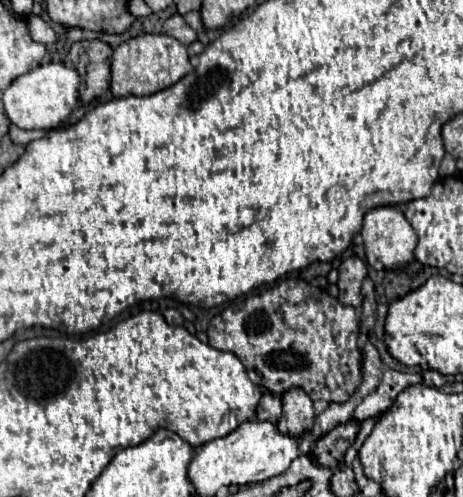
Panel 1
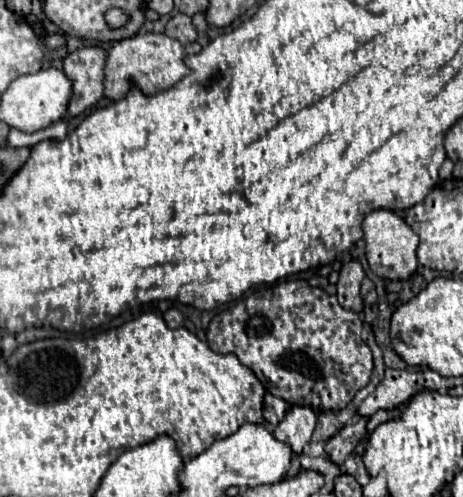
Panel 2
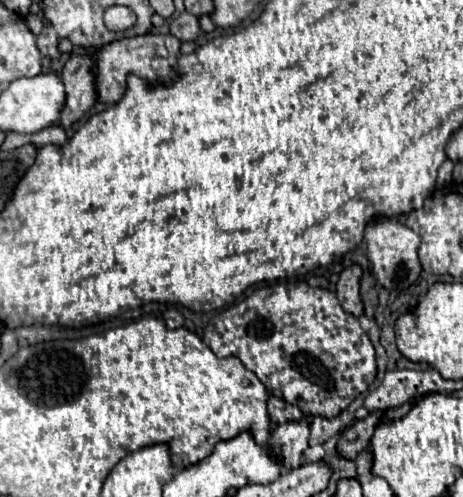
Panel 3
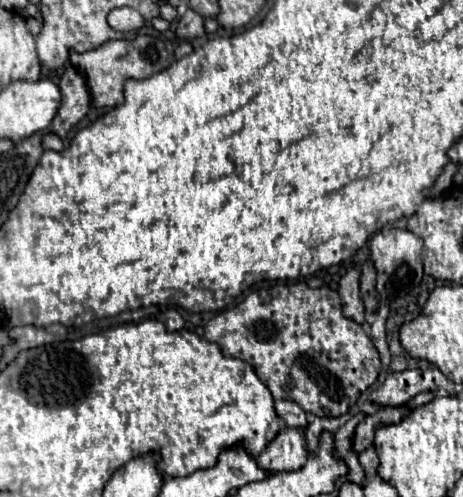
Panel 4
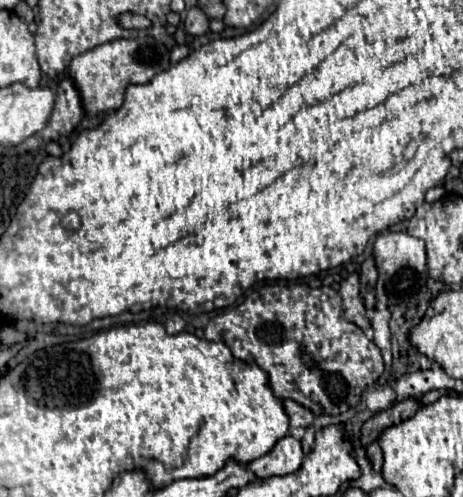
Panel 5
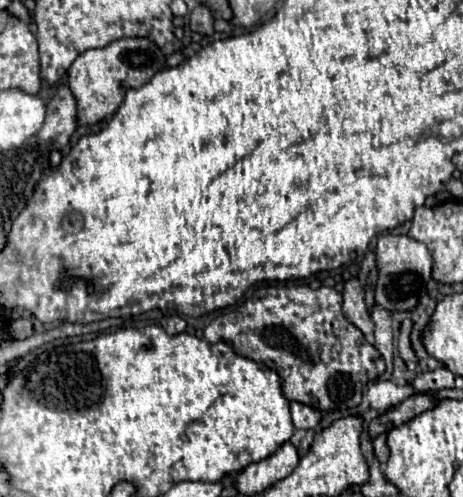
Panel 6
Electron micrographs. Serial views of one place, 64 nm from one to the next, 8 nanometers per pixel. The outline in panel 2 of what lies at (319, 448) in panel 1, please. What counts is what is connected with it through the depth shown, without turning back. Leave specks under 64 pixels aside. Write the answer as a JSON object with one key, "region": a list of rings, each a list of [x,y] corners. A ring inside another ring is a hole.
{"region":[[[360,418],[352,424],[340,428],[330,440],[326,440],[324,454],[328,458],[332,458],[334,464],[342,464],[350,456],[354,446],[360,442],[360,438],[366,436],[366,422],[368,422],[368,418]]]}

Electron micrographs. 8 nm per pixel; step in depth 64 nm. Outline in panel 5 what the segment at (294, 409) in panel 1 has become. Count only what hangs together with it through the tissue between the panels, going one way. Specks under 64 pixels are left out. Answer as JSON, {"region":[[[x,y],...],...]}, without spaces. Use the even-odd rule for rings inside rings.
{"region":[[[288,434],[280,438],[268,454],[252,460],[248,466],[250,470],[254,470],[258,478],[270,478],[270,476],[284,476],[284,474],[296,472],[302,460],[304,460],[304,452],[302,452],[300,440]]]}

